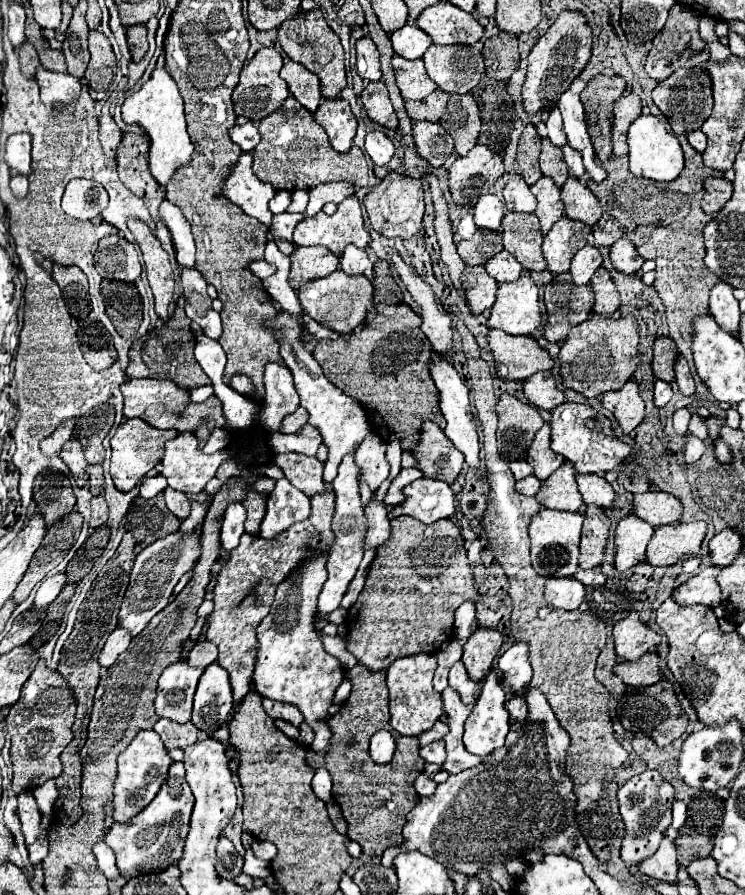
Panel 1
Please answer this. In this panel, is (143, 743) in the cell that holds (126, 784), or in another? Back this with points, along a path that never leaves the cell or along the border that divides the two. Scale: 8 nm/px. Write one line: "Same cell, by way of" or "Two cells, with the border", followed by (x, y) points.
Same cell, by way of (141, 767)

